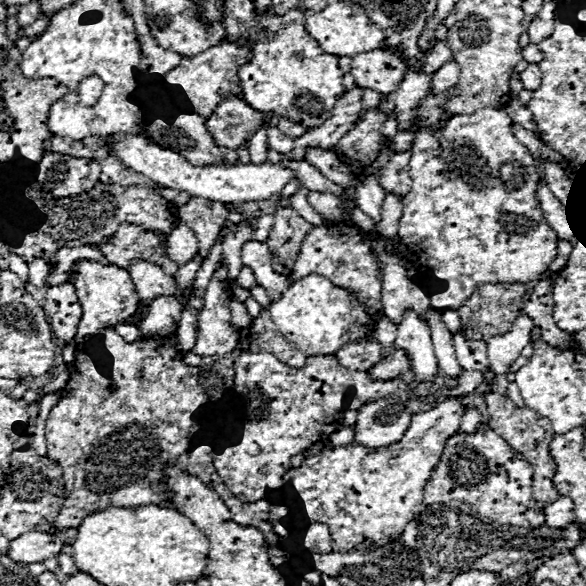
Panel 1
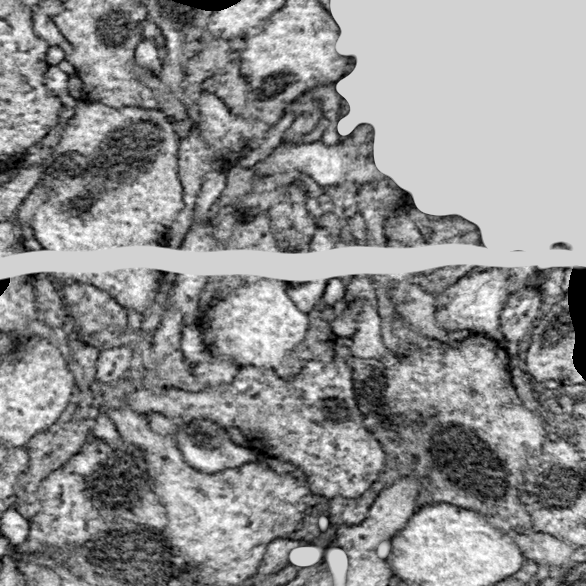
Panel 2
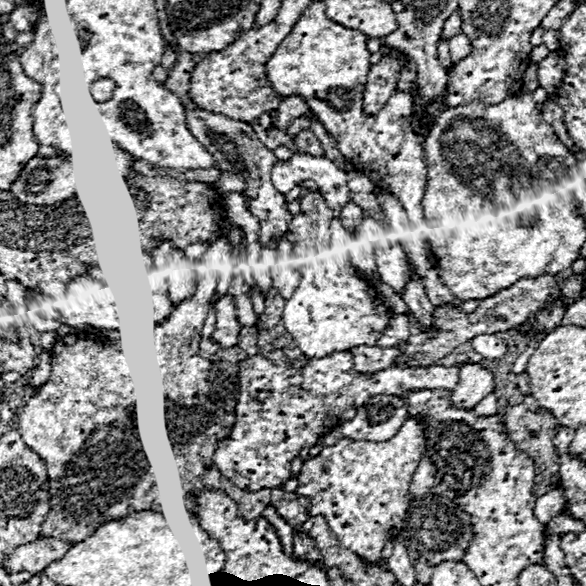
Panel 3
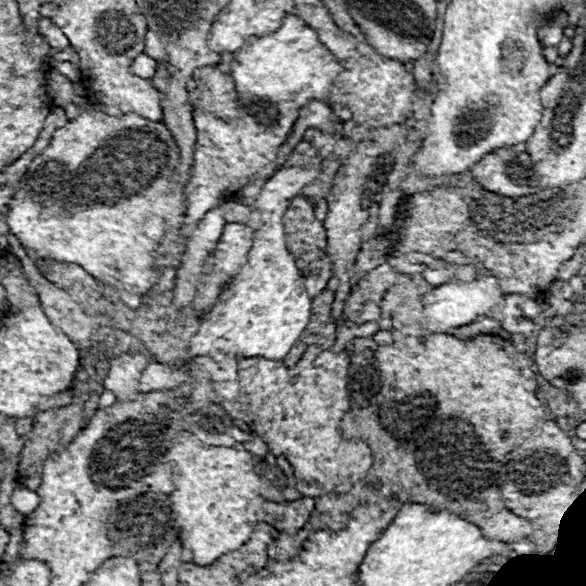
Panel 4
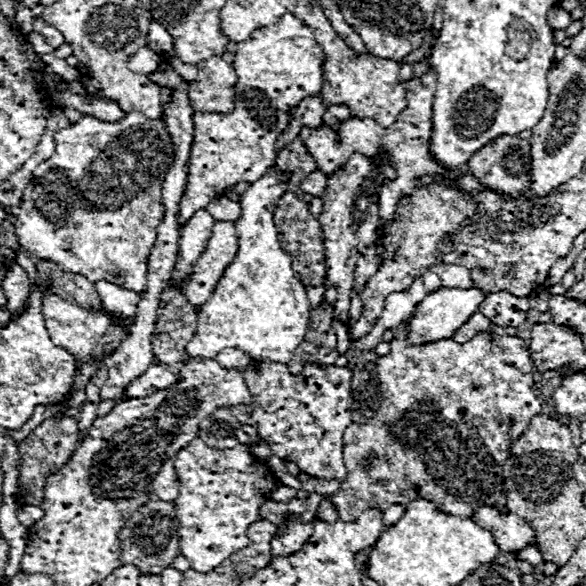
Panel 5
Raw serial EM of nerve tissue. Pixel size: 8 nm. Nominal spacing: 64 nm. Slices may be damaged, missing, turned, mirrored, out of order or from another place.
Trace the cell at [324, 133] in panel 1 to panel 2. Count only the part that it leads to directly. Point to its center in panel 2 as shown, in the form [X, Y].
[230, 86]

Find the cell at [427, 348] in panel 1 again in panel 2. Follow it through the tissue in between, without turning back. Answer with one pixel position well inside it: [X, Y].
[168, 337]

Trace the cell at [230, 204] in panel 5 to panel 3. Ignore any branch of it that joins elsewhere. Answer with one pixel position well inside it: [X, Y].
[349, 216]

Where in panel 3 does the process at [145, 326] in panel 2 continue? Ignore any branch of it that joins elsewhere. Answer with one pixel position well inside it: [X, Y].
[322, 62]

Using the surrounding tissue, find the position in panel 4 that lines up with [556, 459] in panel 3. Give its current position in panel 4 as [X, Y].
[25, 452]

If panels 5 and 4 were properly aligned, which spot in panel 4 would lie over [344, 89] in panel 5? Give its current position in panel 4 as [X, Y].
[348, 88]

